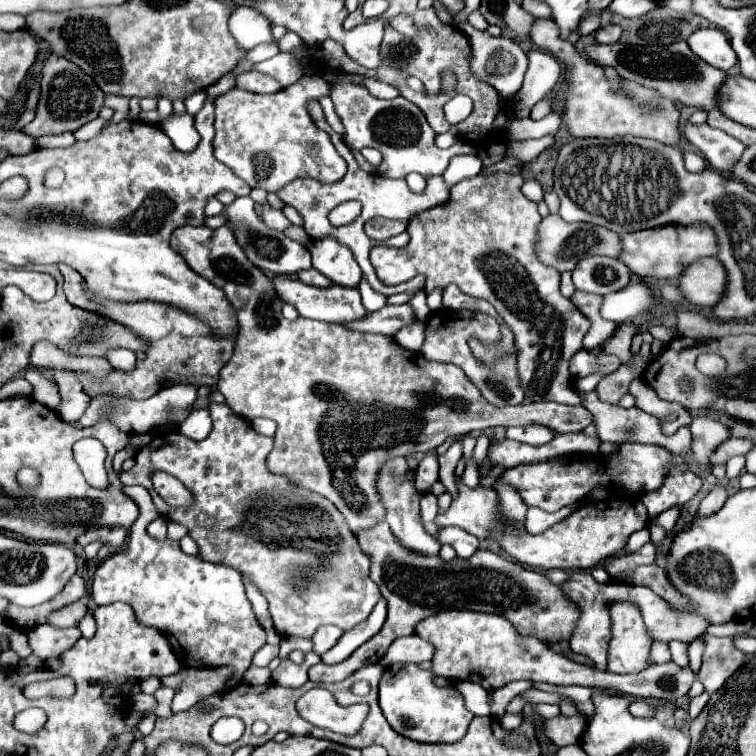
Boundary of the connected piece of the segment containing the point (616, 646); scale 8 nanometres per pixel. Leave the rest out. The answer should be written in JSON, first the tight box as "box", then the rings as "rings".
{"box":[609,602,651,674],"rings":[[[629,602],[611,604],[613,638],[609,646],[609,672],[637,674],[651,666],[651,636],[645,630],[639,608]]]}

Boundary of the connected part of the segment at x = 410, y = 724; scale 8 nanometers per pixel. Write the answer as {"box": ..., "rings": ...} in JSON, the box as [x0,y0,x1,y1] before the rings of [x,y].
{"box":[379,664,473,743],"rings":[[[391,664],[379,684],[379,706],[391,724],[391,728],[411,740],[423,743],[453,743],[461,740],[467,732],[467,726],[473,714],[465,708],[463,696],[457,688],[439,688],[433,684],[431,670],[423,670],[417,664]]]}

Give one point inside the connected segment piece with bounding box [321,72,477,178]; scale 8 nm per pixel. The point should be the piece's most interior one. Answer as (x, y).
(397, 128)

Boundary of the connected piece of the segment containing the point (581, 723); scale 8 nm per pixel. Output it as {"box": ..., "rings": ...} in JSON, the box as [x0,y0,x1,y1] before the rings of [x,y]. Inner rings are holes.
{"box":[543,714,587,746],"rings":[[[563,714],[551,720],[543,722],[545,734],[551,742],[555,742],[557,746],[569,746],[569,744],[577,744],[581,734],[585,732],[587,722],[583,720],[583,716],[573,716],[573,718],[565,718]]]}

